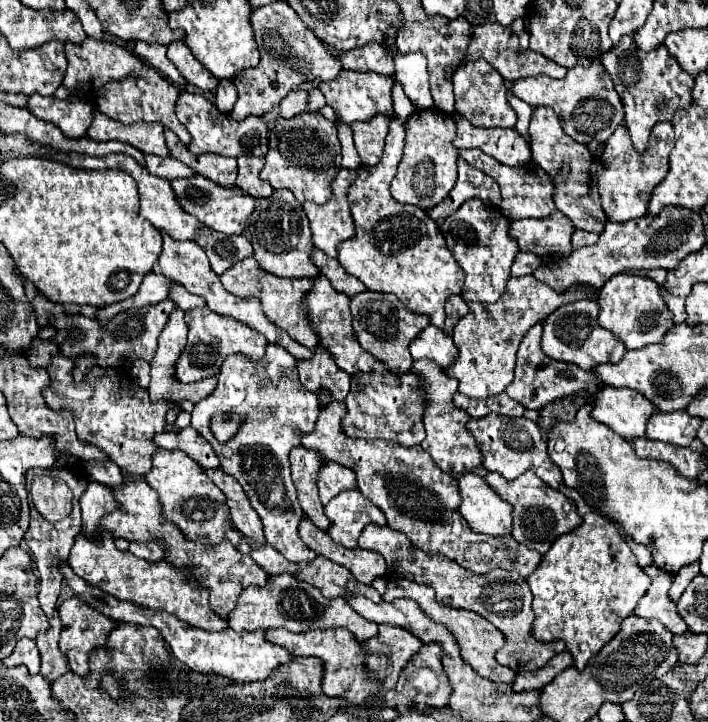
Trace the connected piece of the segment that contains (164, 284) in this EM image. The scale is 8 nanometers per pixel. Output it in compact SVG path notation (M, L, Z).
M149 272L145 278L143 278L143 284L139 288L139 292L129 298L129 306L147 306L147 304L155 304L155 302L161 302L169 296L171 288L175 286L173 280L165 278L163 274L159 272Z

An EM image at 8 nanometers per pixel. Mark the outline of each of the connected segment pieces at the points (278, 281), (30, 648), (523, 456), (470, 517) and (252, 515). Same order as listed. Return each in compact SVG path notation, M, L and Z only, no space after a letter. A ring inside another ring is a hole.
M251 256L237 262L233 268L225 270L225 274L221 274L221 284L235 296L259 298L263 304L263 312L275 326L283 328L293 340L301 342L309 350L317 346L317 334L309 330L309 320L305 318L305 312L301 310L301 298L305 298L305 294L311 290L313 278L277 278L275 274L265 274L265 270L259 270L257 260Z
M21 638L13 650L13 654L9 658L3 660L5 666L27 666L27 670L31 674L39 672L39 650L35 646L35 640L31 638Z
M487 414L483 418L471 420L469 422L469 432L475 436L475 440L477 440L481 452L483 452L483 466L487 470L499 472L507 480L517 478L525 470L533 470L551 488L555 488L555 490L563 492L567 498L575 500L577 510L579 510L581 516L591 512L591 506L585 502L585 498L581 498L577 490L569 490L569 486L565 486L561 470L547 456L547 442L541 438L541 430L539 430L539 426L535 422L527 420L525 416L521 416L521 418L505 418L501 414Z
M463 474L459 478L461 504L459 512L475 532L503 536L513 528L513 506L493 494L493 488L479 474Z
M219 468L217 470L205 470L205 472L211 478L211 482L215 482L217 488L221 488L221 492L227 496L233 526L241 534L245 534L247 538L253 538L257 544L265 542L261 520L257 518L257 512L251 508L247 494L241 490L241 484L233 476L225 474Z

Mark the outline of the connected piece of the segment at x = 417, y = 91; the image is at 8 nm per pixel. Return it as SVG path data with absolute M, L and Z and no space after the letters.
M397 28L387 32L387 44L395 52L395 78L403 84L405 94L413 102L413 106L427 110L433 106L433 98L429 94L429 74L427 74L427 60L421 52L399 54L395 48L395 34Z

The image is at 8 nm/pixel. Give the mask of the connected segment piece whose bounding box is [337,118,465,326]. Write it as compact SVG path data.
M393 118L385 138L383 158L377 166L361 166L357 180L349 188L351 214L357 234L337 246L339 264L357 276L369 290L395 294L409 310L425 314L435 326L445 324L443 304L451 294L463 288L465 272L457 266L445 244L439 226L425 210L411 204L399 204L391 195L393 180L403 154L405 126L401 118Z

